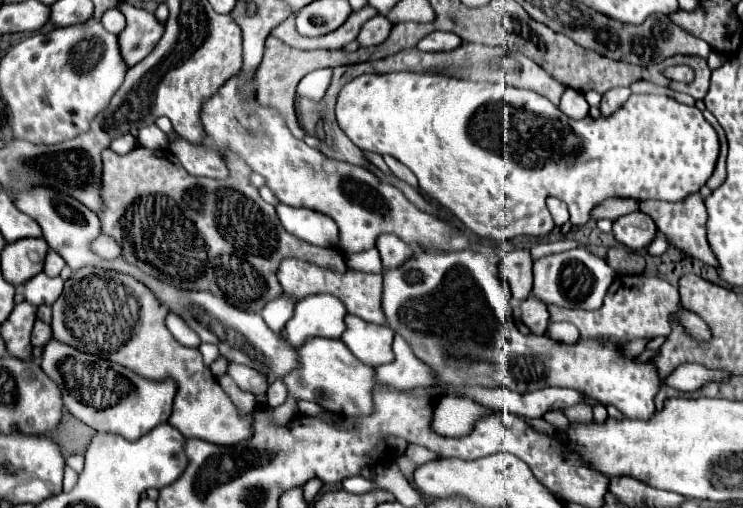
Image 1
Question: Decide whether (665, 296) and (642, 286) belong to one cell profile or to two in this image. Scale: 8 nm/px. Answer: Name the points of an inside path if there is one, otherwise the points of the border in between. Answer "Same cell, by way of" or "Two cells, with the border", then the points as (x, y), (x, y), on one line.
Same cell, by way of (656, 286)

